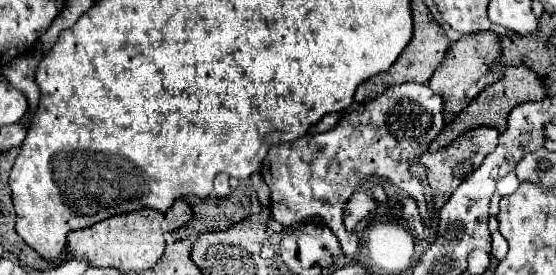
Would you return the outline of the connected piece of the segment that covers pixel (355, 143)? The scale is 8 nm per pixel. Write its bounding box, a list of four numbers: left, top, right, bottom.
[262,83,444,257]

